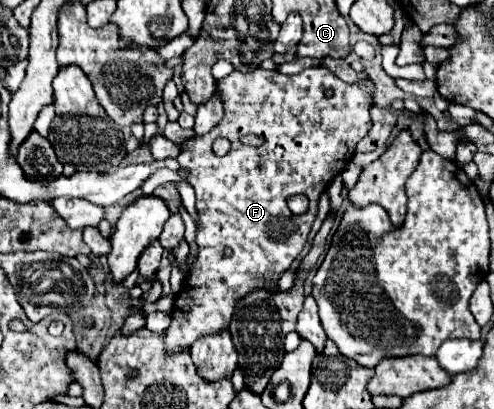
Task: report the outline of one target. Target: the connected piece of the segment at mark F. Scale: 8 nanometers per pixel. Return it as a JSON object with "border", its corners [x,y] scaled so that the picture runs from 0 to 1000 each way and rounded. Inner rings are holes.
{"border":[[[658,164],[613,169],[601,183],[573,183],[565,174],[536,169],[516,169],[508,178],[472,174],[439,198],[439,232],[455,267],[451,291],[419,330],[379,340],[358,389],[366,408],[379,408],[374,438],[395,462],[395,511],[403,521],[395,594],[403,614],[391,653],[370,687],[370,707],[354,726],[354,760],[346,760],[350,790],[334,804],[334,853],[342,858],[342,868],[387,853],[399,824],[439,819],[455,809],[468,790],[480,731],[492,731],[496,721],[504,721],[504,711],[565,711],[561,687],[589,653],[589,643],[601,633],[621,594],[650,472],[678,438],[678,428],[686,428],[702,408],[719,374],[719,355],[751,315],[751,227],[751,198],[706,208]],[[500,325],[532,330],[536,355],[492,355],[484,340]],[[441,335],[460,335],[468,345],[468,369],[455,384],[439,384],[427,364],[431,342]],[[605,472],[626,487],[626,511],[613,526],[597,531],[581,506],[581,487]],[[455,609],[468,609],[468,623],[455,623]]]}

